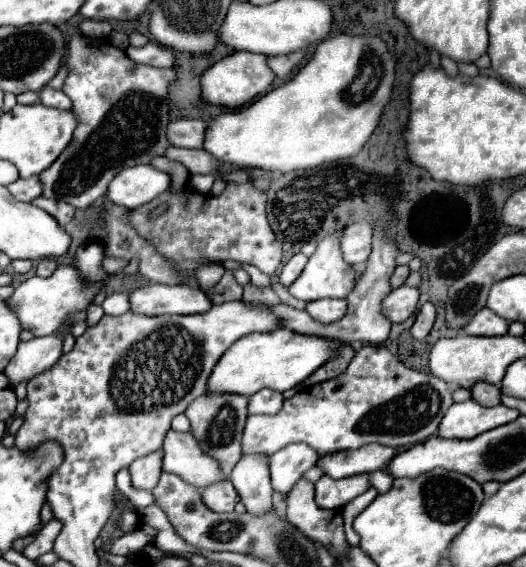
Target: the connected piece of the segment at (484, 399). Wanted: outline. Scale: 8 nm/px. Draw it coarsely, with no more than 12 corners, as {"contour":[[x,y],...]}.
{"contour":[[474,384],[472,396],[482,406],[498,406],[500,388]]}

